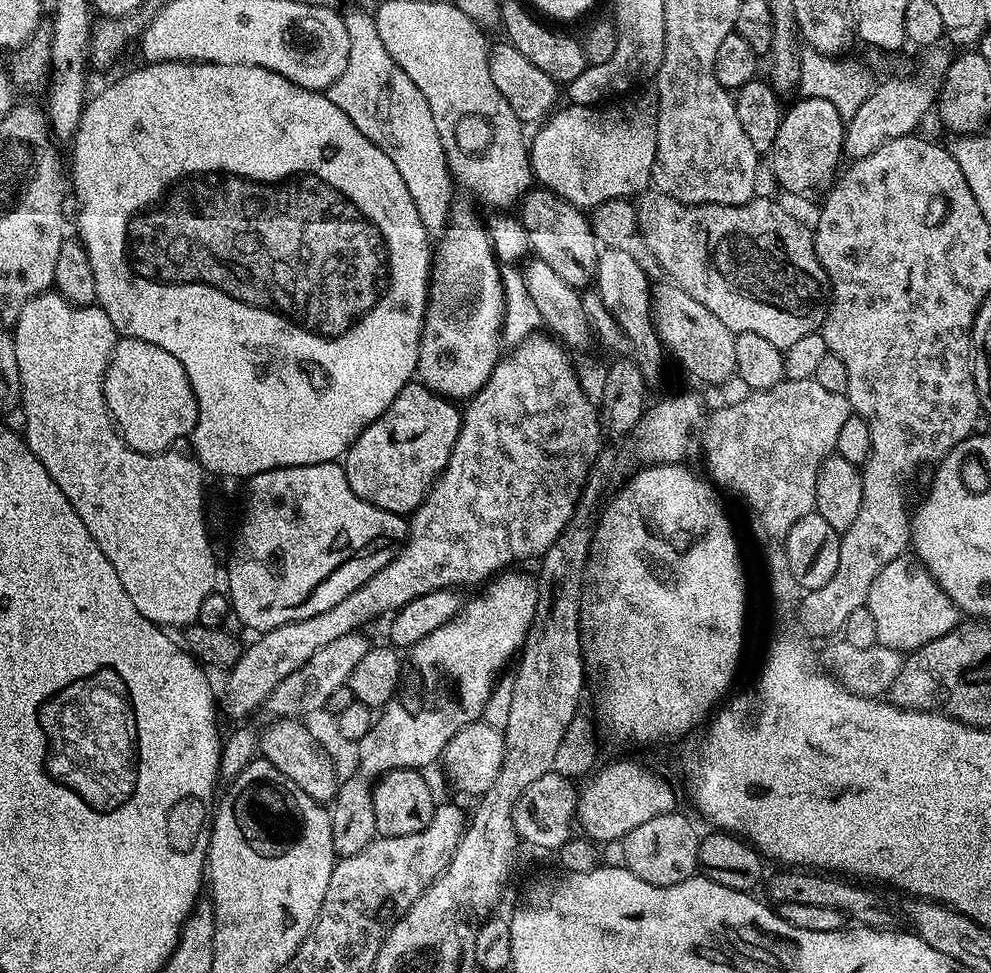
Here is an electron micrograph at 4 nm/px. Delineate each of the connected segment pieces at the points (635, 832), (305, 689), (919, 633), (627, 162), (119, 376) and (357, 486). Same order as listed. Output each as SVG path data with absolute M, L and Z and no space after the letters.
M658 812L624 834L620 842L623 858L621 861L629 872L649 882L688 880L695 875L699 865L699 841L700 834L697 834L693 824L684 815L678 812Z
M354 631L330 642L330 646L322 646L322 650L318 650L310 662L294 670L294 674L282 678L282 682L274 686L266 701L266 708L273 712L271 715L276 718L305 718L311 712L318 711L339 688L343 689L351 671L362 662L363 656L370 649L370 642L360 635L359 631Z
M908 559L894 560L878 573L874 578L874 586L870 586L866 605L870 614L874 614L874 626L878 626L877 641L888 648L901 650L915 650L926 646L932 640L939 640L958 623L958 609L951 598L940 589L927 568L921 566L915 559L912 559L913 561Z
M640 104L637 108L624 108L621 112L599 112L601 109L596 106L567 107L553 111L535 129L536 137L530 151L531 175L537 176L544 183L541 185L559 199L561 196L564 200L573 200L577 204L573 205L580 210L591 210L607 200L632 198L643 193L649 187L656 157L654 116L649 105L647 108Z
M125 336L117 339L113 349L112 356L108 359L108 369L104 371L104 401L108 407L108 415L112 417L113 425L117 432L120 433L120 439L128 445L134 452L140 452L143 456L159 456L171 449L175 440L191 437L192 432L196 429L196 396L192 393L192 387L188 381L188 376L182 370L180 360L174 358L171 352L162 350L156 344L150 342L142 342L141 340L135 340L133 336Z
M401 394L394 398L392 405L381 414L373 424L369 424L360 437L348 447L342 457L344 477L350 490L367 504L384 512L411 514L427 496L429 488L436 483L437 476L443 472L452 453L452 447L460 433L462 412L459 407L452 408L448 416L444 412L431 412L416 396Z

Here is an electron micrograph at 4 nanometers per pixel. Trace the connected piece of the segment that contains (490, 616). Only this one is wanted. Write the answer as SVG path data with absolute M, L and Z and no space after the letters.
M516 570L497 575L481 596L474 597L469 604L465 603L451 620L412 646L420 652L420 664L424 664L424 672L428 672L428 676L444 664L444 668L460 680L460 688L464 688L464 708L460 708L460 704L448 704L448 708L452 708L448 724L428 724L428 728L436 728L436 732L428 732L428 736L424 736L424 732L416 732L416 716L408 716L400 704L389 700L379 709L371 730L358 741L362 775L379 778L385 772L427 769L443 757L444 748L457 731L481 719L488 696L494 691L500 667L524 647L528 628L535 618L536 587L533 577L512 571Z

